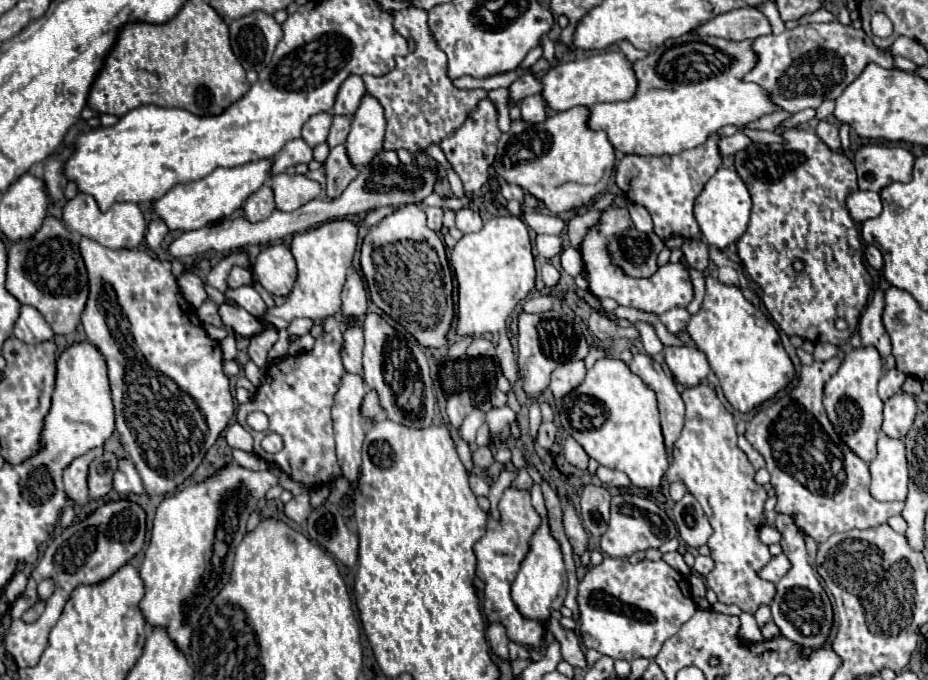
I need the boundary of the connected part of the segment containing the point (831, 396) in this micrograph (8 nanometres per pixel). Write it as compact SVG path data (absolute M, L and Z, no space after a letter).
M873 347L853 349L851 353L845 355L839 371L825 383L823 389L823 407L833 429L837 431L841 441L865 463L873 461L877 455L875 443L883 421L881 415L883 403L877 395L877 383L881 379L881 373L883 373L883 363Z

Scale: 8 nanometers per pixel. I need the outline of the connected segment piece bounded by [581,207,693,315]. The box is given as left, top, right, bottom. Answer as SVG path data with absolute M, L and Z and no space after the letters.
M607 207L599 221L587 229L587 235L581 243L581 257L583 257L583 271L589 281L589 289L597 299L611 297L623 307L637 307L641 311L651 311L655 315L661 315L663 311L671 307L687 307L693 299L693 285L689 281L687 267L683 263L665 263L661 265L655 275L651 277L631 277L627 275L619 265L611 261L611 255L607 251L607 245L617 233L625 233L633 227L631 215L627 209L621 207Z

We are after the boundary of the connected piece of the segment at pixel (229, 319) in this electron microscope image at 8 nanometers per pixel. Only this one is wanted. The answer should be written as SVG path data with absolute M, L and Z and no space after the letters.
M223 303L219 307L219 315L223 319L225 329L231 335L239 335L239 337L253 337L261 331L261 323L259 319L255 319L251 313L247 313L245 309L231 305L231 303Z

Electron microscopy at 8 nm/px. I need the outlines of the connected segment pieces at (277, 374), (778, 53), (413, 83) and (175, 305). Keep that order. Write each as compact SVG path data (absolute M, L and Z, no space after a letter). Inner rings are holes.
M327 317L323 321L325 335L315 339L315 347L309 353L287 357L279 363L273 363L271 369L265 371L263 383L257 387L253 403L245 403L237 411L237 421L253 435L253 449L267 463L275 463L281 471L291 475L295 481L301 481L307 487L329 483L335 475L341 473L335 443L333 443L333 419L331 405L333 395L339 389L341 375L345 367L341 363L341 327L335 317ZM253 411L263 411L269 417L269 429L259 433L247 425L247 415ZM267 433L279 433L283 437L285 447L277 455L269 455L261 449L261 439Z
M807 23L795 29L785 29L779 35L765 35L753 41L759 63L747 73L747 81L759 83L775 101L777 107L789 113L813 107L817 109L823 99L837 99L843 89L859 77L867 63L893 67L893 59L883 49L877 49L863 31L833 23Z
M407 7L395 15L395 31L405 39L415 43L415 49L397 61L397 67L383 77L363 75L365 87L371 95L379 99L385 109L387 131L385 131L385 149L407 149L411 153L427 149L431 143L441 143L455 127L461 127L467 111L475 107L479 99L487 97L483 89L461 90L453 87L447 75L447 55L439 49L429 25L427 11L421 7Z
M87 237L81 239L79 247L81 247L81 257L85 261L87 275L89 275L89 299L87 299L85 311L81 315L81 323L83 323L83 329L87 333L87 339L91 343L95 343L95 347L99 347L99 351L105 355L107 367L109 367L109 381L111 381L111 393L113 393L119 441L121 441L123 449L127 451L127 455L131 457L131 461L135 463L135 467L137 467L137 471L139 471L139 475L143 479L145 491L149 495L169 493L175 487L179 487L197 469L197 465L201 463L205 453L217 441L219 433L229 425L229 419L235 413L235 403L233 403L233 397L231 397L229 379L223 373L223 353L221 353L219 341L215 341L215 339L211 339L207 335L207 331L203 329L195 309L183 299L169 261L161 261L157 257L151 256L148 251L141 251L141 249L109 249L109 247L103 247L103 245L87 239Z

